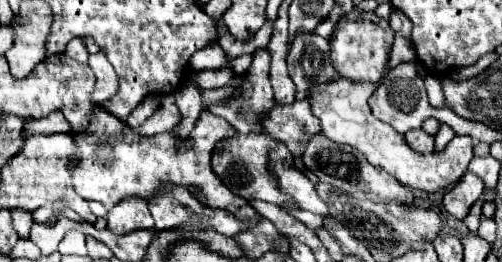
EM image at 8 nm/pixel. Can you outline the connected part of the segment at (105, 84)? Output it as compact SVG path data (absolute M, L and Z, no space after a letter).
M103 52L89 56L89 66L97 78L95 90L91 94L91 102L101 104L103 100L107 100L107 96L115 96L117 76L115 76L115 70L109 66L109 60L105 58Z

